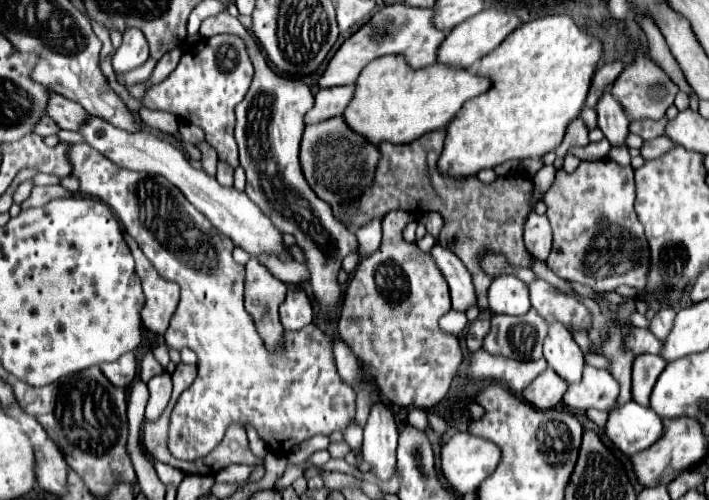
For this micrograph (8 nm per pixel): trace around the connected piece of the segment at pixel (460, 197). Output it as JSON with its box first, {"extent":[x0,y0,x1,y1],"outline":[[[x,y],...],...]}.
{"extent":[339,129,533,311],"outline":[[[435,129],[425,133],[413,143],[395,145],[395,143],[381,143],[379,149],[383,151],[383,163],[379,163],[379,175],[375,175],[375,187],[371,187],[371,195],[359,203],[359,211],[347,219],[347,215],[339,215],[339,219],[347,227],[361,227],[369,223],[373,217],[383,217],[391,209],[405,209],[405,211],[437,211],[445,219],[445,227],[439,235],[439,245],[451,249],[469,269],[477,293],[477,305],[481,311],[487,309],[487,287],[491,285],[491,277],[485,275],[479,267],[479,255],[483,249],[501,251],[511,263],[529,267],[531,255],[525,251],[523,245],[523,223],[529,207],[529,197],[533,191],[531,179],[519,179],[519,175],[497,177],[493,183],[481,183],[477,177],[449,177],[439,171],[437,161],[443,153],[445,145],[445,131]]]}

